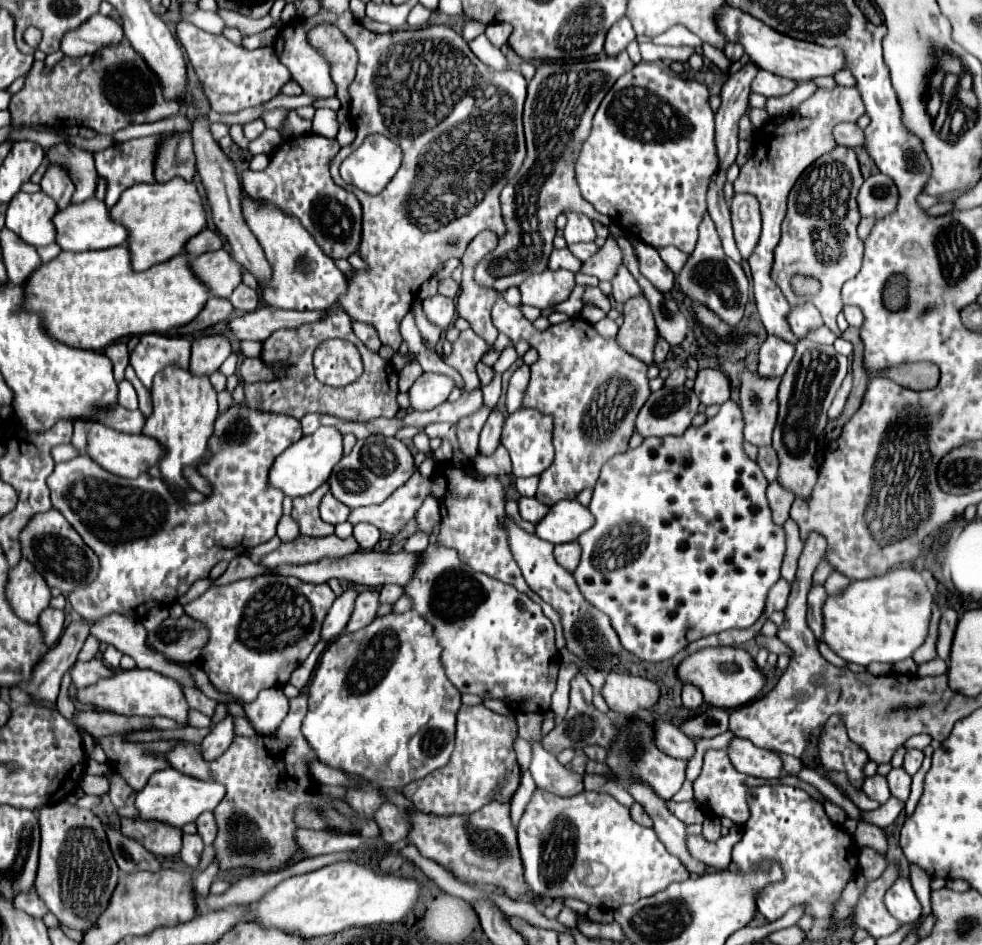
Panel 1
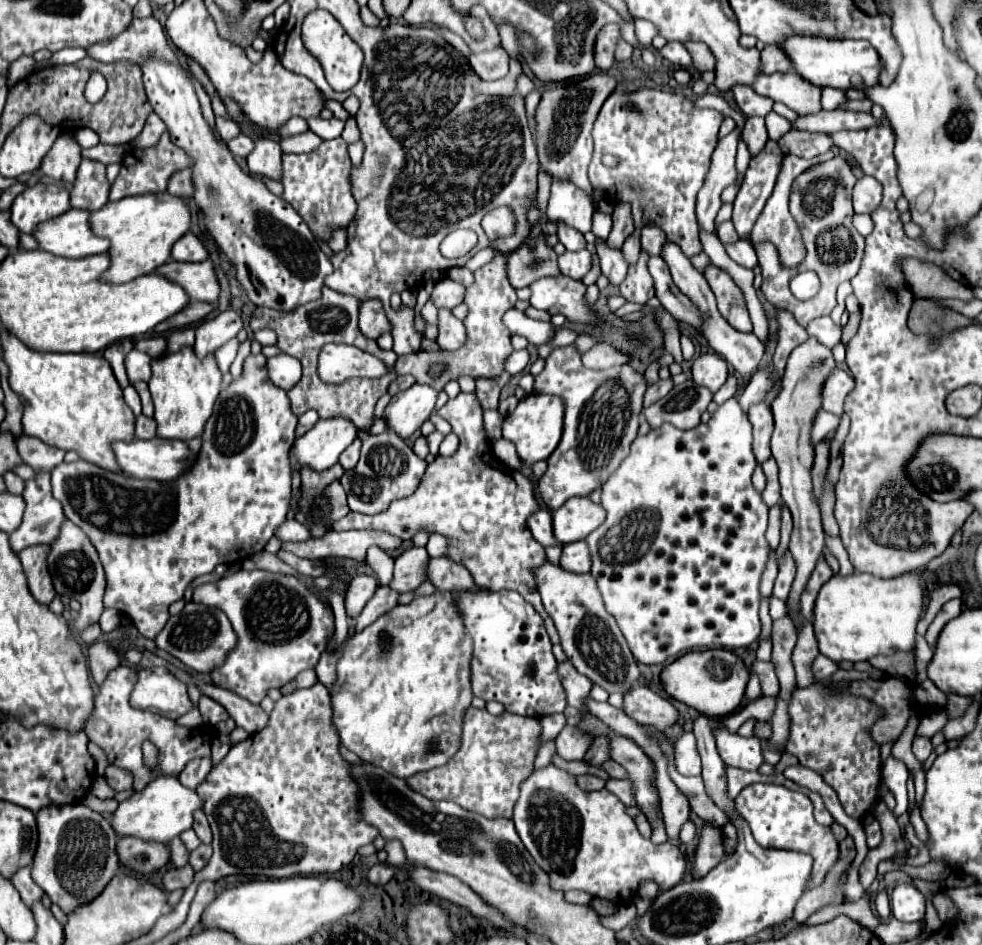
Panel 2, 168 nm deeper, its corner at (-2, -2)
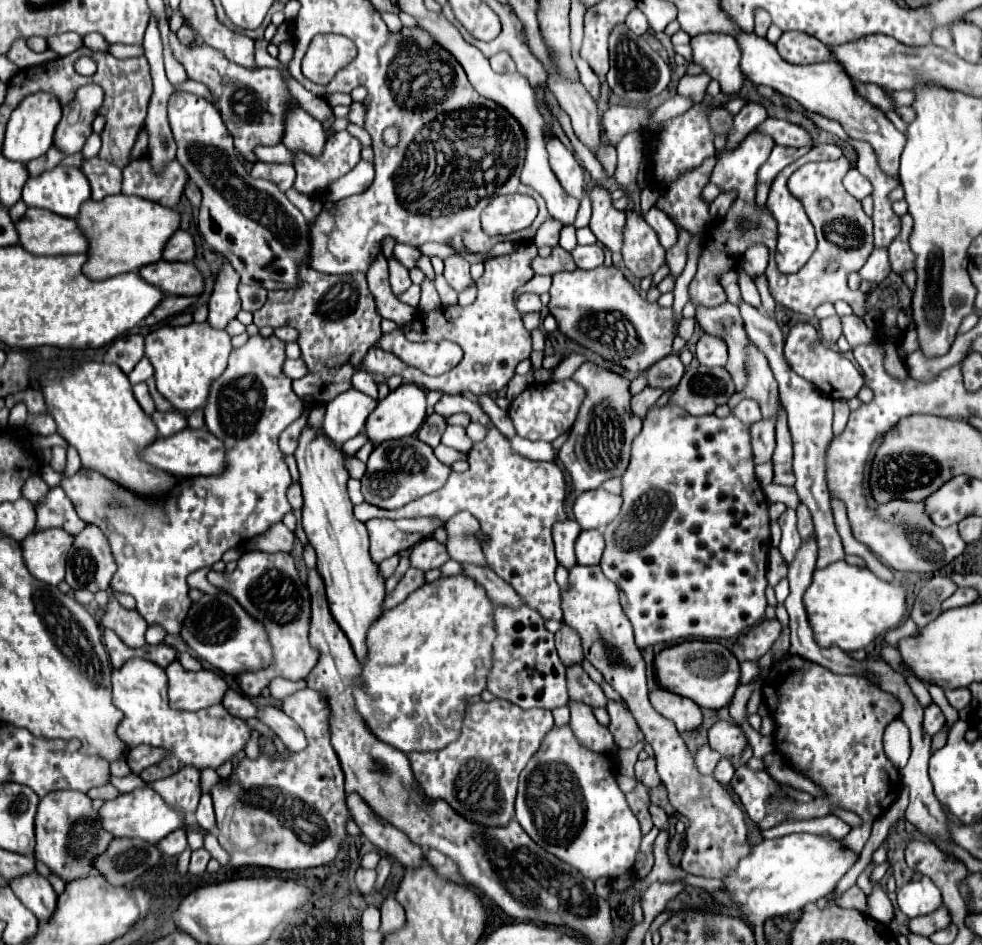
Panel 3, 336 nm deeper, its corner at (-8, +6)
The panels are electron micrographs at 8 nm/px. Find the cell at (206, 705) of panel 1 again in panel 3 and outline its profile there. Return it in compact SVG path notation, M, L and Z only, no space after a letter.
M234 689L226 691L222 705L224 705L224 709L228 709L228 713L232 713L238 719L250 719L256 715L256 705L252 703L252 699Z

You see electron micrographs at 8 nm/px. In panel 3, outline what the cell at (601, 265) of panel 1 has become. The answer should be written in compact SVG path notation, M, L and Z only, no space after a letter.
M628 133L616 147L618 163L614 171L614 179L618 185L632 197L640 191L638 185L638 171L642 163L642 139L640 133Z

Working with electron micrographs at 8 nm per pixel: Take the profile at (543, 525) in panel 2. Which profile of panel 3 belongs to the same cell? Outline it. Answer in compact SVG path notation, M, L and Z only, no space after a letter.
M564 519L564 521L558 521L554 531L552 531L552 537L554 537L554 543L556 543L556 559L566 567L574 567L576 565L576 557L574 557L574 541L580 533L580 525L574 521L574 519Z

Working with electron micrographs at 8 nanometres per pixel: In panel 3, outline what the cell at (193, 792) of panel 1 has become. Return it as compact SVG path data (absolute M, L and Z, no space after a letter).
M138 787L130 793L120 793L114 801L106 801L100 809L102 827L108 829L114 837L132 837L144 839L150 843L162 841L168 833L180 829L186 823L186 815L172 805L168 805L154 789Z

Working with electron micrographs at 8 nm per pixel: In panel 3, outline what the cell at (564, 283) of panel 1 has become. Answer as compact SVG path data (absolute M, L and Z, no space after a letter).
M596 267L592 271L576 269L576 271L562 271L552 275L550 287L550 313L558 319L558 329L568 335L570 339L578 341L580 345L592 349L594 353L622 365L626 371L646 371L662 357L670 355L672 341L674 341L674 313L672 309L662 309L658 303L648 303L638 295L638 291L630 285L630 281L618 271L616 267Z

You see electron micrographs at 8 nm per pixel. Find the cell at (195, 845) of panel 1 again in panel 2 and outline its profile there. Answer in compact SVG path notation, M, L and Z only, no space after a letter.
M174 837L170 843L168 843L168 847L170 847L170 863L174 865L174 867L182 867L182 865L186 865L188 863L188 849L184 847L184 843L180 841L180 837Z

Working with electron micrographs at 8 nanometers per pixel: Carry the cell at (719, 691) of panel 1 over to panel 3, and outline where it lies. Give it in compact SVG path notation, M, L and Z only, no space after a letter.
M684 641L668 647L654 657L654 669L658 683L682 697L692 699L706 709L728 707L740 685L740 663L722 643L716 641Z

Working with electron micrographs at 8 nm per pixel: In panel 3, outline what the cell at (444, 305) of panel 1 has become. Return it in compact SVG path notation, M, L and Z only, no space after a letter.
M458 255L444 259L444 279L448 281L448 285L452 285L456 293L462 293L474 283L474 279L470 277L470 265Z

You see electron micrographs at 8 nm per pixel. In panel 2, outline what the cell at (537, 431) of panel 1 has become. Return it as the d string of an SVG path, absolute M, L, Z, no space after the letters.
M528 395L518 407L504 417L502 433L506 439L516 443L518 455L526 467L532 467L540 459L548 459L556 449L562 437L562 421L564 421L564 401L556 395Z

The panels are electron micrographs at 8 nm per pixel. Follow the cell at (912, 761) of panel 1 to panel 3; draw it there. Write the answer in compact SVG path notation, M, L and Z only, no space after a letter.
M932 703L928 709L924 709L924 731L934 737L942 727L944 727L946 719L944 713L940 711L940 707L936 703Z

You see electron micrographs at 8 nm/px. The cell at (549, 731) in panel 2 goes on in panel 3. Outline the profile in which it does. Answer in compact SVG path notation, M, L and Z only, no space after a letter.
M574 665L566 671L566 681L568 681L568 693L570 701L580 701L590 707L606 707L608 697L604 691L584 673L580 665Z

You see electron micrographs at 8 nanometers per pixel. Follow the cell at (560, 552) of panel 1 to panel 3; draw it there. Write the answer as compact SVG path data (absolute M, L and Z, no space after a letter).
M582 531L576 539L576 561L578 565L598 565L604 549L604 537L600 531Z

